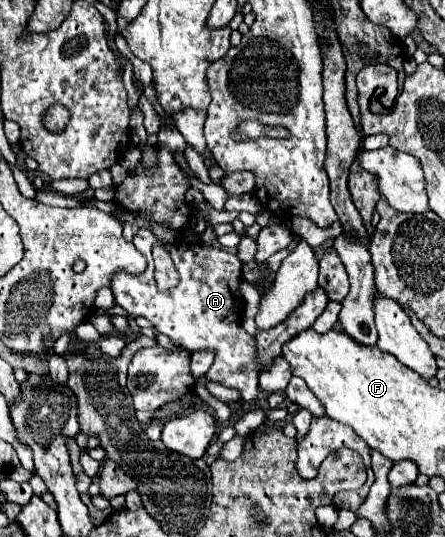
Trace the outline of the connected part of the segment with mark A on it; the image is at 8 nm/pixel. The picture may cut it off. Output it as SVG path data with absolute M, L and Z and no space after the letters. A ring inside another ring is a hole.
M140 228L134 236L136 248L148 260L148 268L138 276L128 276L124 272L112 278L112 292L118 306L122 306L132 318L144 316L152 322L154 330L166 334L172 342L194 352L212 350L214 364L206 372L206 380L218 382L226 388L234 388L240 392L242 400L256 400L258 396L258 352L256 340L242 328L244 318L244 302L240 294L242 282L242 262L236 254L230 254L222 248L202 246L200 242L162 242L150 228ZM164 244L172 254L172 260L178 268L180 282L176 288L168 292L158 292L154 282L154 262L152 262L152 246Z

